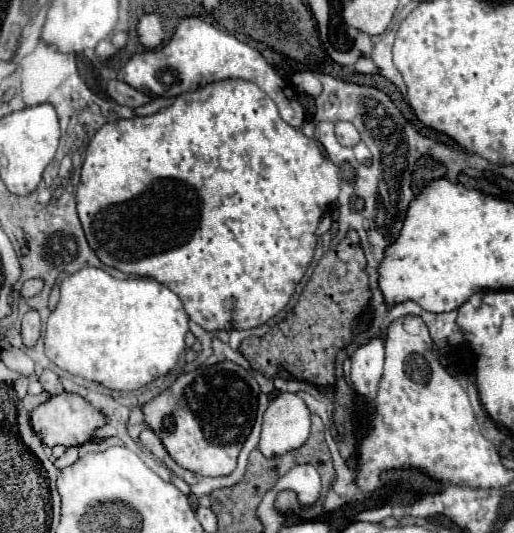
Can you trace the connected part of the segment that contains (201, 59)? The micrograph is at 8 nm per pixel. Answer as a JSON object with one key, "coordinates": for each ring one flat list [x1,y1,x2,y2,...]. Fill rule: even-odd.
{"coordinates":[[197,16,183,18,169,44,133,54,131,60,117,72,117,80,127,82,143,94,147,94,147,90,153,96,167,96,167,92,171,92,171,98,225,78,243,78,255,82,277,104,279,114,287,124,291,124,293,128,299,128,303,124,305,114,295,90,273,70,273,66,261,56,261,52,247,46,245,42,239,42,233,34,225,32,224,28,207,24]]}

